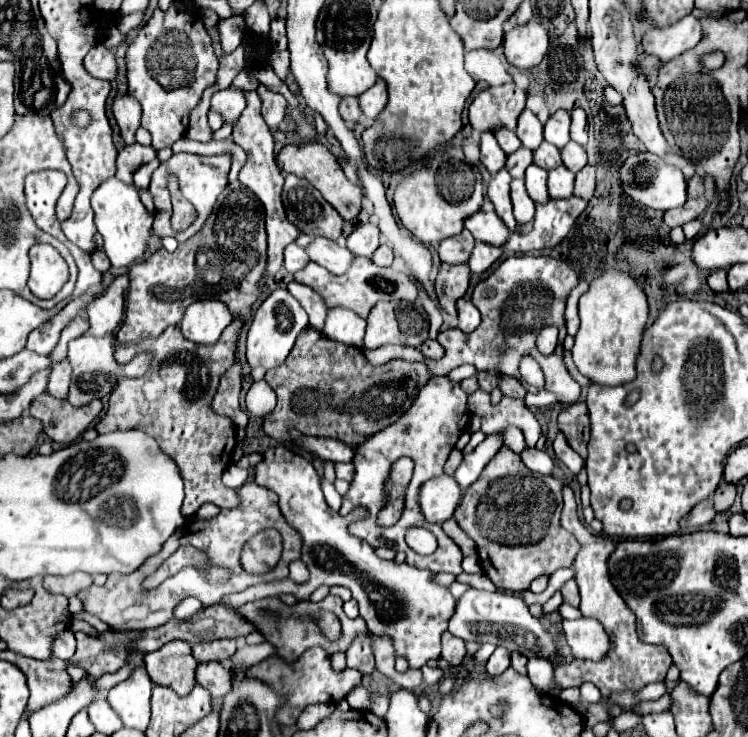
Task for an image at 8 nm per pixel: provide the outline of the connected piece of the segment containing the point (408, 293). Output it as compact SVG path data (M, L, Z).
M354 258L350 270L342 276L334 276L330 274L326 268L318 266L316 262L308 262L302 270L298 270L294 274L294 280L300 284L306 284L310 288L314 288L318 294L322 294L322 298L326 300L328 308L346 308L356 312L358 316L366 318L370 308L380 302L380 300L394 300L394 302L414 302L418 296L418 288L414 284L414 280L404 274L404 272L396 272L392 268L380 268L376 266L372 260L368 258Z

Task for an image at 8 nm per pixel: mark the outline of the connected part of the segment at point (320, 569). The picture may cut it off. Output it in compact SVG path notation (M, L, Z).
M276 446L264 452L264 460L254 468L256 482L264 482L264 488L274 490L280 496L280 510L286 514L290 526L302 538L300 560L308 566L310 578L304 584L290 584L288 592L300 600L322 584L346 586L352 598L362 606L362 618L368 630L378 638L392 638L396 658L406 658L410 668L422 668L428 660L440 658L440 636L448 628L448 620L454 614L456 598L446 586L432 580L430 570L396 564L394 560L382 560L374 554L374 548L364 540L348 532L348 516L334 512L320 490L320 476L314 466L300 454L286 446Z

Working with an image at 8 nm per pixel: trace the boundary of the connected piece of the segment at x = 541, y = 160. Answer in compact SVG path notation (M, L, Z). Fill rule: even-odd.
M542 142L536 150L534 150L534 164L546 168L546 170L552 170L552 168L558 168L562 164L560 160L560 150L548 142Z

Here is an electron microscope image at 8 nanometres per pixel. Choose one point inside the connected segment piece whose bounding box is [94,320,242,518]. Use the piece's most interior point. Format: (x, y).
(171, 401)

